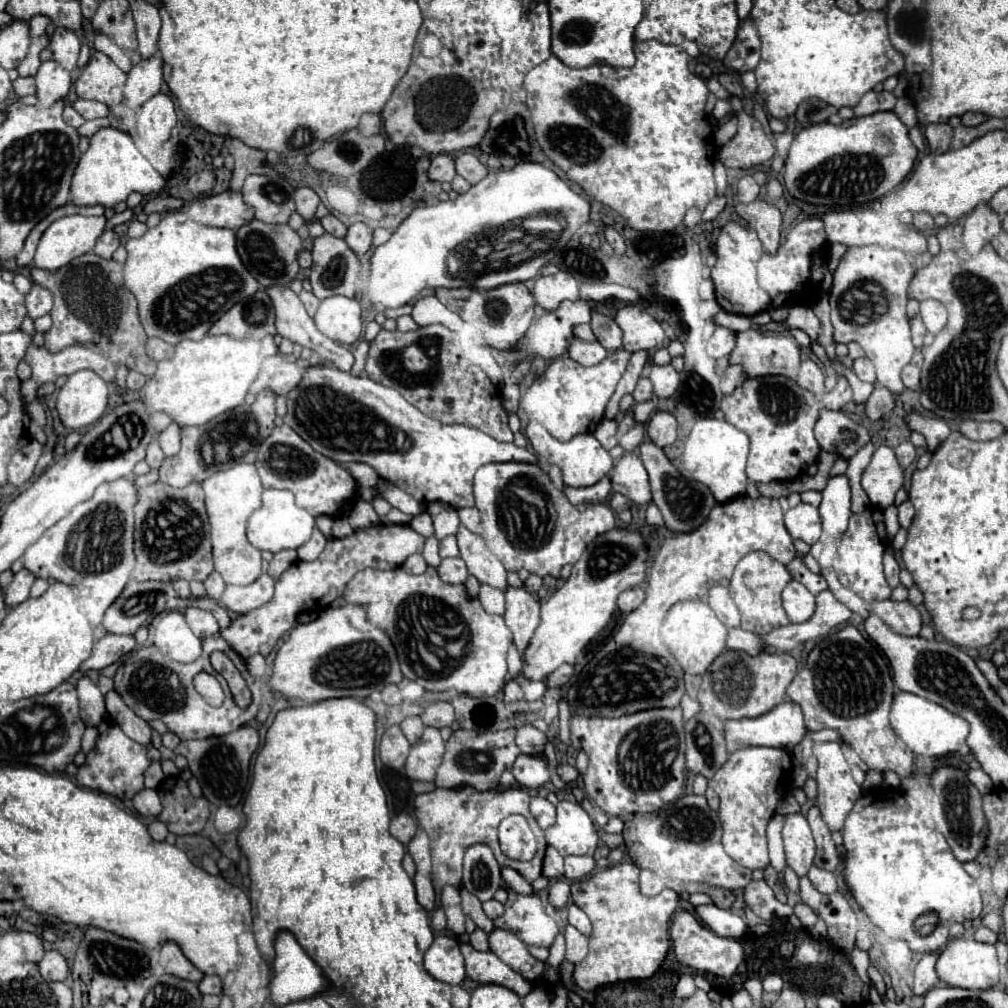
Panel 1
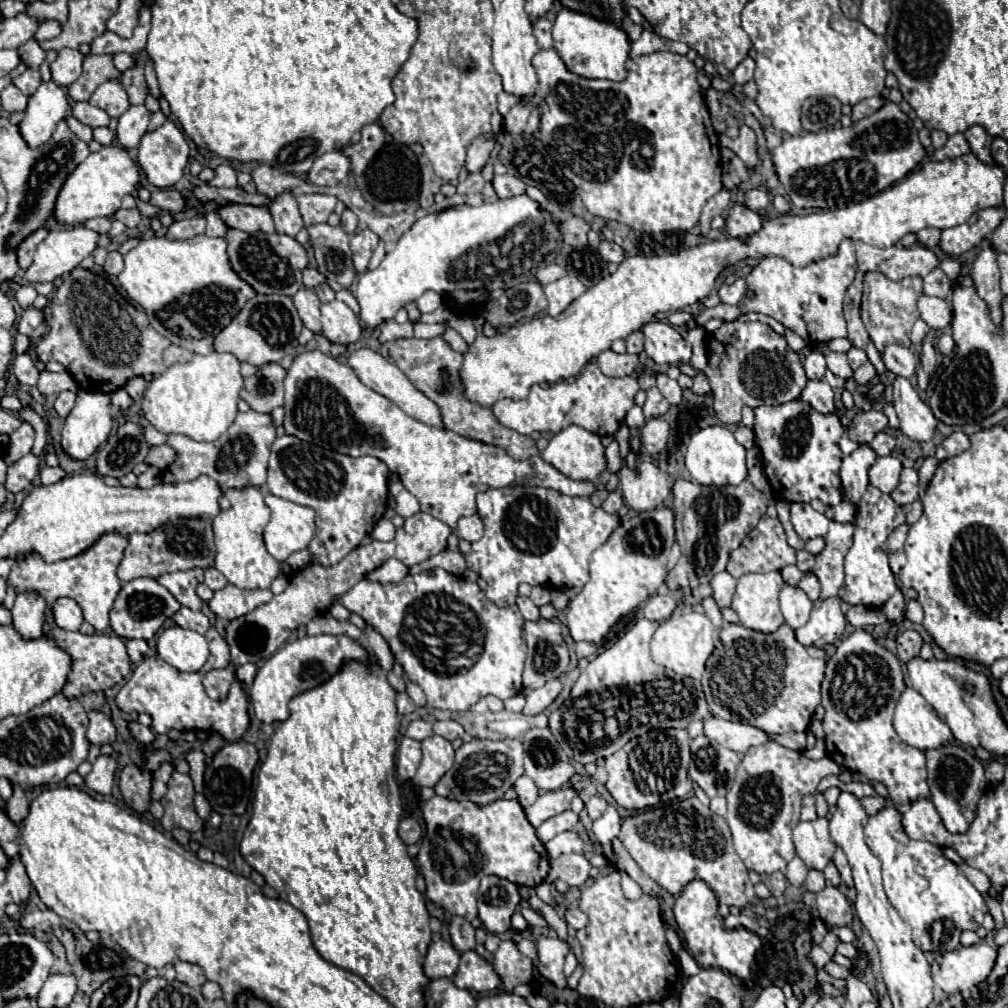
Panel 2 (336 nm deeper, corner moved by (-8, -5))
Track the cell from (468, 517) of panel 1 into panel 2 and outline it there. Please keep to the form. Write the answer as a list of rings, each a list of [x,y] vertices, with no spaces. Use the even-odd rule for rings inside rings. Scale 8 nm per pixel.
[[[470,515],[470,517],[462,517],[458,521],[458,527],[456,527],[456,535],[460,539],[466,539],[470,543],[478,541],[482,535],[484,535],[484,525],[480,521],[478,515]]]

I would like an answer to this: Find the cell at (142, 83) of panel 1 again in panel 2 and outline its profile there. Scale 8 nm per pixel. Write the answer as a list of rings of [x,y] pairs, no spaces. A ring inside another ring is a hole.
[[[144,105],[138,107],[130,107],[120,119],[118,119],[118,127],[116,127],[116,141],[120,147],[124,149],[134,149],[138,147],[142,135],[146,133],[150,123],[150,113]]]

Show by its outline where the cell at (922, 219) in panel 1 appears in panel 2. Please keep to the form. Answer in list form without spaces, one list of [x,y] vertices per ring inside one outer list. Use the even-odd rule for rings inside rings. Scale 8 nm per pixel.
[[[922,229],[922,231],[916,233],[916,237],[918,237],[920,245],[924,245],[928,249],[934,249],[940,241],[940,229]]]

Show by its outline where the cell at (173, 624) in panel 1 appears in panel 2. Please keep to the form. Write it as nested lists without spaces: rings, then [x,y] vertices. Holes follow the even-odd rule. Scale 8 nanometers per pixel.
[[[178,625],[168,627],[156,641],[156,651],[162,661],[178,671],[200,671],[208,661],[208,641],[196,631],[182,629]]]

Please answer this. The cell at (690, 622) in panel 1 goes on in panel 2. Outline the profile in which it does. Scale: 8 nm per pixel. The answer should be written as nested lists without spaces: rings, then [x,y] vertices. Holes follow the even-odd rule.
[[[684,611],[676,613],[672,619],[662,621],[662,625],[658,625],[650,643],[650,655],[654,663],[672,669],[674,673],[700,679],[704,673],[704,663],[710,657],[710,651],[714,651],[716,641],[718,641],[718,629],[704,613]]]

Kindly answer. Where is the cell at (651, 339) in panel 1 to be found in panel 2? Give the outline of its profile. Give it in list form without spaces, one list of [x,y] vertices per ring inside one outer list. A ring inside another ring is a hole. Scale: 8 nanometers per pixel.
[[[652,321],[642,327],[646,335],[644,351],[650,359],[660,365],[682,365],[688,363],[692,355],[691,345],[668,323]]]

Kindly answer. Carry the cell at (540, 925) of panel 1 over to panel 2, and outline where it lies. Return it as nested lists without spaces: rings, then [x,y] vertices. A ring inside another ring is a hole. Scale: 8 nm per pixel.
[[[538,937],[536,943],[538,949],[538,971],[544,979],[548,979],[552,985],[564,989],[566,987],[566,977],[562,973],[564,967],[564,957],[570,951],[568,943],[560,939],[550,939],[550,937]]]

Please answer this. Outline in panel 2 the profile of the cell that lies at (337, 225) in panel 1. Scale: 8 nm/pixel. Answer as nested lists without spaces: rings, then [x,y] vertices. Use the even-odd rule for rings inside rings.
[[[344,209],[344,213],[342,213],[342,229],[346,231],[346,233],[354,233],[356,231],[356,225],[358,225],[358,217],[350,211],[350,209]]]

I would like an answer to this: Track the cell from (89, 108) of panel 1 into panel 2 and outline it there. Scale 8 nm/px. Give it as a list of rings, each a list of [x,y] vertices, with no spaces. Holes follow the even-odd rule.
[[[84,101],[84,103],[74,103],[72,115],[74,115],[80,123],[84,123],[84,125],[88,125],[88,127],[92,127],[92,129],[96,129],[96,127],[108,127],[108,123],[110,123],[110,117],[108,117],[106,111],[98,109],[98,107],[92,107],[92,105],[86,103],[86,101]]]

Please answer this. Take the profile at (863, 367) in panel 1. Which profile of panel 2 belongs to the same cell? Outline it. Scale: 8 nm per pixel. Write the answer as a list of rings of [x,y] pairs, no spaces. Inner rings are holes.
[[[852,347],[852,349],[848,351],[848,361],[850,361],[850,367],[852,367],[852,369],[858,369],[862,363],[868,361],[868,357],[866,357],[866,353],[864,353],[862,349]]]

